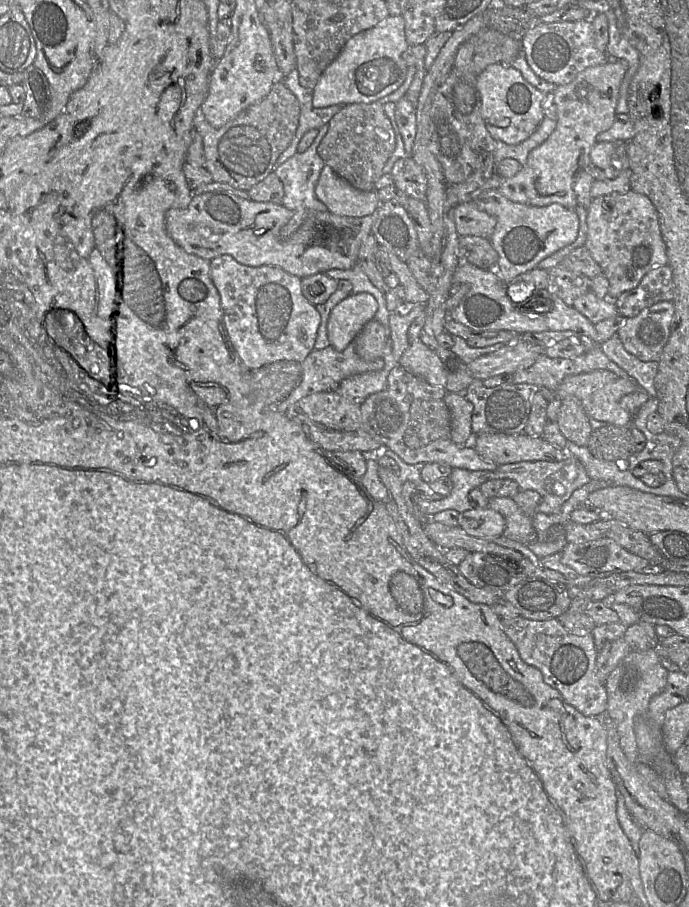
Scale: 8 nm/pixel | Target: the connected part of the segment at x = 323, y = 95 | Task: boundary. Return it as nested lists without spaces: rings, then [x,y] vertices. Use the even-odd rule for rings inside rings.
[[[387,17],[374,27],[350,38],[337,57],[321,74],[312,91],[312,106],[316,109],[333,105],[346,106],[351,104],[372,104],[391,94],[405,80],[406,63],[404,52],[408,47],[402,35],[402,17]]]

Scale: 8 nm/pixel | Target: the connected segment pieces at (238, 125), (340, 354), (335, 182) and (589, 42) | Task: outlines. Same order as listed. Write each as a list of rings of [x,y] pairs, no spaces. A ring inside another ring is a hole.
[[[283,81],[276,82],[264,99],[220,128],[212,127],[198,111],[194,130],[202,138],[205,166],[200,168],[185,162],[183,172],[191,191],[194,193],[198,188],[216,182],[247,193],[274,172],[277,159],[295,135],[298,120],[297,99]]]
[[[352,341],[344,350],[336,351],[330,345],[322,349],[311,351],[301,362],[301,377],[294,389],[286,394],[282,399],[273,403],[271,410],[283,414],[286,409],[301,398],[318,392],[332,391],[337,383],[345,378],[381,370],[384,367],[384,359],[365,361],[355,352]]]
[[[326,165],[317,180],[315,196],[329,212],[343,217],[372,215],[377,203],[373,190],[357,191]]]
[[[585,20],[540,25],[527,28],[521,34],[515,37],[519,43],[519,55],[545,91],[558,88],[580,70],[607,65],[594,44],[589,23]]]

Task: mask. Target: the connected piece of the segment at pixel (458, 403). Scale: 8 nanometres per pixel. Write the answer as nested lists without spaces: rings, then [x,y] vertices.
[[[457,392],[439,393],[449,421],[449,439],[456,445],[468,445],[473,435],[470,429],[472,404]]]

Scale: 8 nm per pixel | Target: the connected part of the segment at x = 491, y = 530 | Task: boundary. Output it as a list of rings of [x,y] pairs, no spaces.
[[[488,507],[473,508],[459,513],[458,525],[466,534],[478,538],[496,538],[503,534],[503,516]]]

